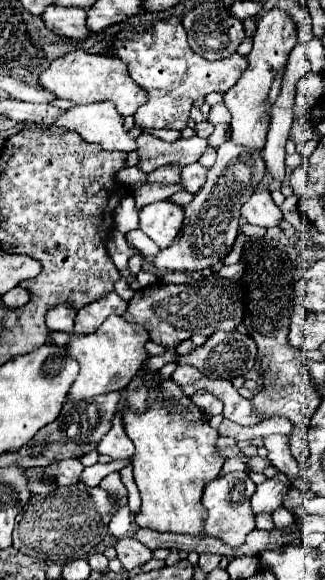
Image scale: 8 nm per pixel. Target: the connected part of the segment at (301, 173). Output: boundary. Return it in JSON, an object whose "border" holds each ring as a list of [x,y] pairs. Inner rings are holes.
{"border":[[[303,162],[303,164],[301,164],[299,168],[295,168],[293,174],[291,174],[291,186],[293,186],[297,198],[303,196],[305,184],[307,184],[307,162]]]}

